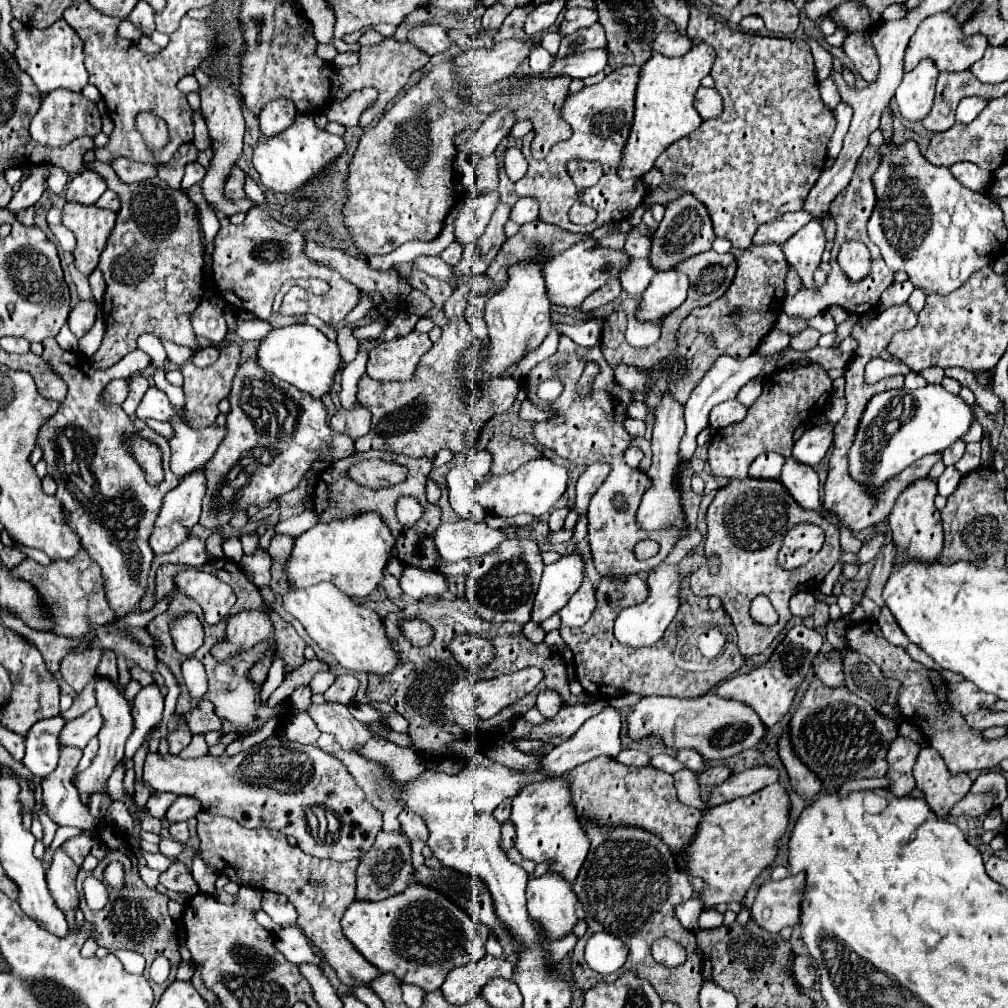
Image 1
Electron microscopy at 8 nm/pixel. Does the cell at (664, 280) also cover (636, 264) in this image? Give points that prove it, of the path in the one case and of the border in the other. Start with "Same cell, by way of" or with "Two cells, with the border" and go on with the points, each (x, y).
Two cells, with the border (639, 300), (640, 296), (643, 296), (643, 293), (647, 290), (648, 284), (651, 282), (651, 279), (653, 279), (653, 277), (657, 275), (658, 271)

